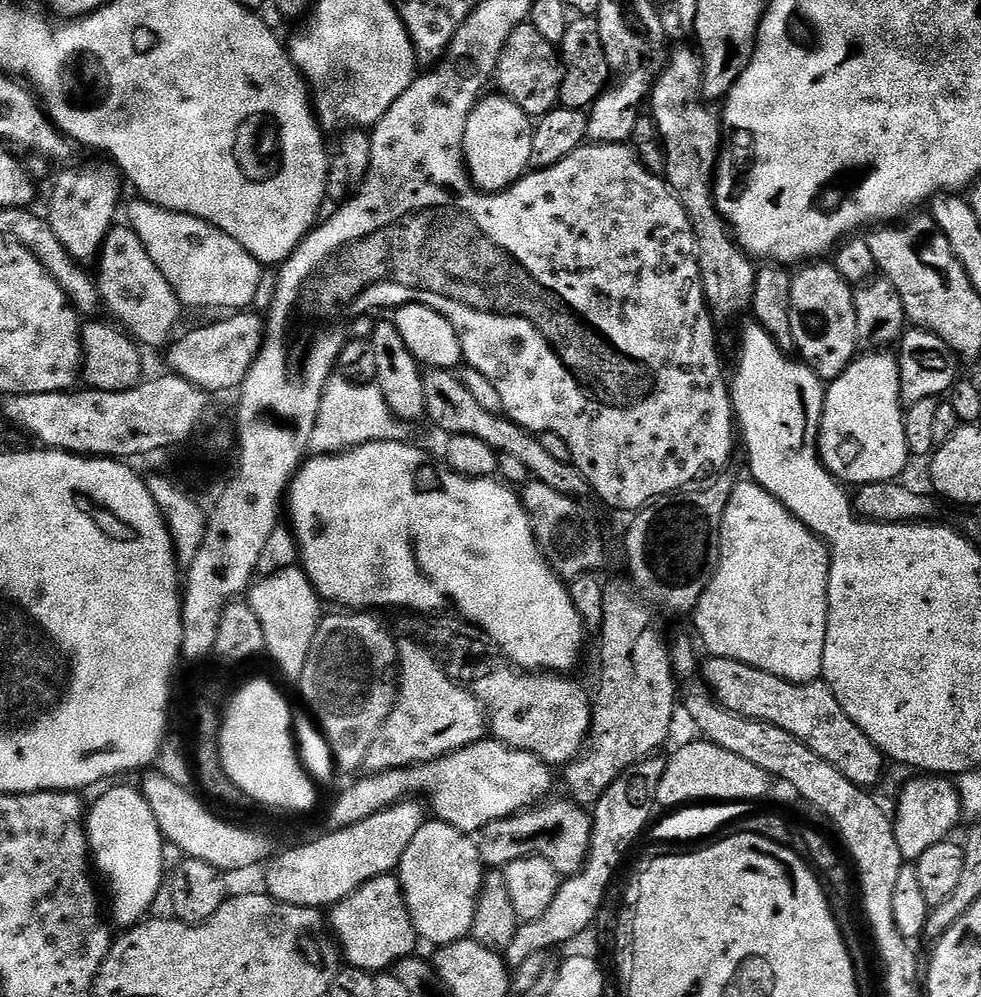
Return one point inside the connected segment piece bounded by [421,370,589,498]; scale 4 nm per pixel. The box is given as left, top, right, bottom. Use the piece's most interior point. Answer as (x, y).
(446, 401)

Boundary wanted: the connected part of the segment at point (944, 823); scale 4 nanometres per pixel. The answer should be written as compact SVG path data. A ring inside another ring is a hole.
M934 774L917 777L901 790L893 815L895 838L906 862L915 862L931 846L946 840L964 816L959 789L951 779Z

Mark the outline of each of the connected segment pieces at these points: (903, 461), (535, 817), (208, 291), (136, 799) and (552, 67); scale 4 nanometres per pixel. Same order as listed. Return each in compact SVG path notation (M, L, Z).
M872 350L857 355L849 368L827 385L824 394L818 455L824 467L848 486L899 481L910 461L904 429L906 408L900 399L900 362L888 354Z
M563 798L564 800L552 800L549 799L547 802L541 802L531 810L525 810L522 812L515 812L513 816L507 816L501 820L492 820L485 826L478 834L478 847L480 849L480 862L484 865L485 869L488 870L502 870L510 862L515 860L521 860L527 856L541 856L546 858L546 862L550 862L550 866L554 866L554 870L559 872L561 877L567 878L574 872L579 872L584 867L584 860L588 857L588 846L590 844L590 838L592 837L592 817L581 805L573 802L571 799Z
M136 198L133 201L128 208L127 227L132 228L134 234L138 234L138 238L142 238L142 246L146 246L146 254L150 254L150 258L154 258L154 266L158 266L158 270L162 270L162 278L166 278L166 282L170 282L174 294L185 309L248 310L253 307L251 304L255 302L256 295L260 292L262 265L242 246L238 246L238 242L234 242L234 238L230 238L230 234L218 230L213 224L202 218L194 218L190 214L181 212L171 212L162 206L151 204L149 200Z
M135 787L112 788L97 798L86 812L86 831L88 850L95 871L104 875L108 888L112 891L112 916L116 919L115 927L127 930L139 924L149 915L152 903L160 896L160 887L166 884L166 869L162 858L162 848L166 843L158 822L154 822L154 810L146 798Z
M530 22L520 24L510 34L496 67L494 84L530 118L539 118L560 104L564 66L557 45L546 42Z

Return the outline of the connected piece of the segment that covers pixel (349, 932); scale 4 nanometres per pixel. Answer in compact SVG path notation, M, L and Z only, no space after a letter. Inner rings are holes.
M389 874L368 880L360 888L355 888L345 900L338 901L331 912L331 935L342 949L343 959L353 968L380 974L417 951L416 928L412 925L404 901L404 892L395 875Z

